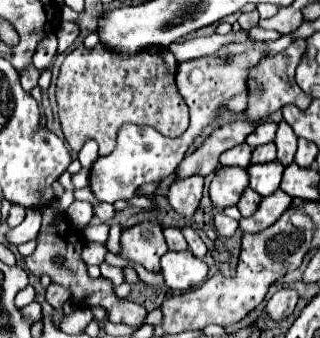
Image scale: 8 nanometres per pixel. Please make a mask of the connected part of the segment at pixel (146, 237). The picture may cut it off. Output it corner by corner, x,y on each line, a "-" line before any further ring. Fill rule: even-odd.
144,221
122,233
122,257
142,263
148,271
160,271
160,257
168,251
158,223

